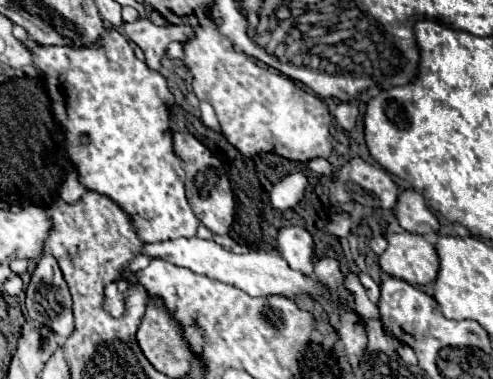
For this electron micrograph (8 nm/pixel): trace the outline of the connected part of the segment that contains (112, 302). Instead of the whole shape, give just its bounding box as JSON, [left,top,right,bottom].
[105,282,129,316]

